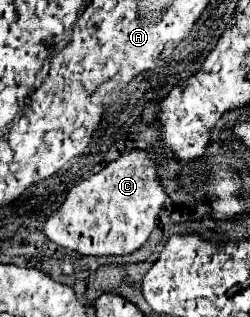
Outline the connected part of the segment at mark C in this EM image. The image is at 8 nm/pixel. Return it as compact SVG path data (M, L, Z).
M160 137L148 149L132 149L120 155L116 161L108 163L100 173L80 181L70 189L62 207L44 225L46 237L58 243L60 247L76 251L80 255L128 255L136 251L138 247L144 245L144 241L152 233L156 225L156 215L160 213L166 201L164 183L162 177L158 175L158 169L166 169L166 167L168 163L166 163L166 153Z

